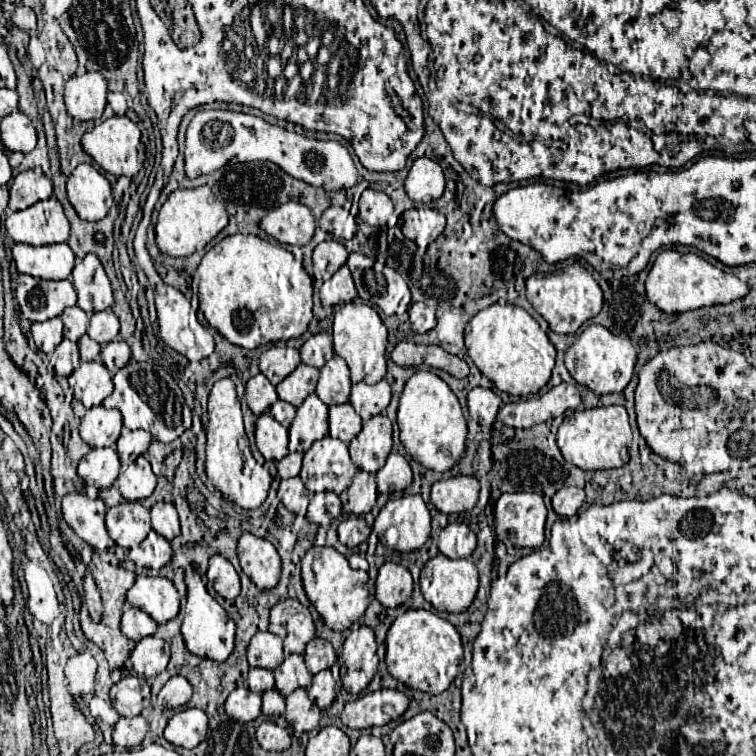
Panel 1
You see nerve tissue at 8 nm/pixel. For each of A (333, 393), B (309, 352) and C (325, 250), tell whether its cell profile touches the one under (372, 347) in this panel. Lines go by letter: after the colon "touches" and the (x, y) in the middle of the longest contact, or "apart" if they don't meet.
A: touches (346, 365)
B: touches (332, 342)
C: apart

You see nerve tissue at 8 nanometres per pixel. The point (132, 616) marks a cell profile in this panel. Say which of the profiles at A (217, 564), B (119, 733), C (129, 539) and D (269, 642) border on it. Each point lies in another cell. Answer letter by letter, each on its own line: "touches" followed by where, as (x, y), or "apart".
A: apart
B: apart
C: apart
D: apart

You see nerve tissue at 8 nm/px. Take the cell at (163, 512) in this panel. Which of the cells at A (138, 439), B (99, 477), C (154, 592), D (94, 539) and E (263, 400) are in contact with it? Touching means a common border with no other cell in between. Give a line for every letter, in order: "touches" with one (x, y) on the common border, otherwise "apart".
A: apart
B: apart
C: apart
D: apart
E: apart

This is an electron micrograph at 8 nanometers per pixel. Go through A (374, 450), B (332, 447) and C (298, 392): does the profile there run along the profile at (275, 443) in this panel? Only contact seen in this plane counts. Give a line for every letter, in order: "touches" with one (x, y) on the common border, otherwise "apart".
A: apart
B: apart
C: apart

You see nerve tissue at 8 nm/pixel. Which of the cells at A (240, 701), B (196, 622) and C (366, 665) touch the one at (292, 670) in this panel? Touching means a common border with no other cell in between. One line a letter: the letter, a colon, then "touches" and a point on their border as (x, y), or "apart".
A: apart
B: apart
C: apart

